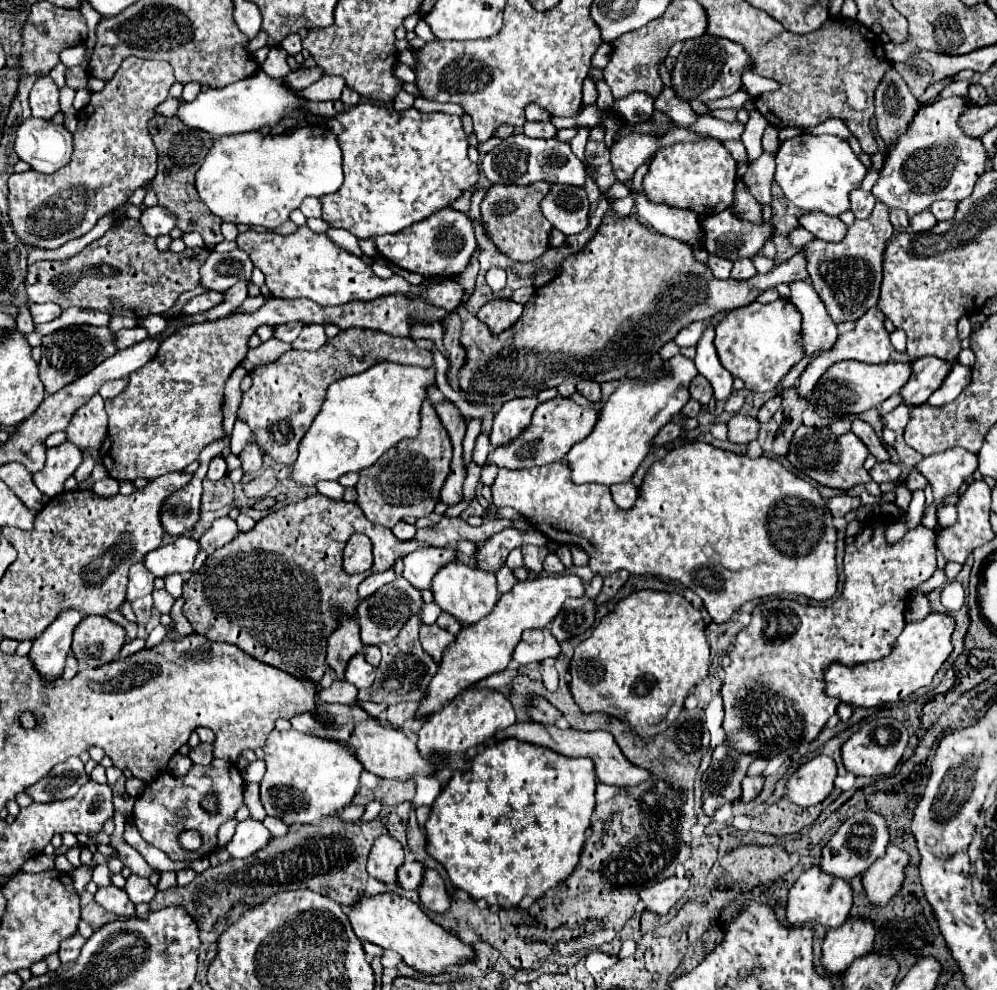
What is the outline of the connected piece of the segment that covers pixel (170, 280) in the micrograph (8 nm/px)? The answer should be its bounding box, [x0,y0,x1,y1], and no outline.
[26,219,210,319]

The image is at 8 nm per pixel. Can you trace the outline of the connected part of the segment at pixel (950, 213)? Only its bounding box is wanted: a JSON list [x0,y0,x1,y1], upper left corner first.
[930,201,958,221]

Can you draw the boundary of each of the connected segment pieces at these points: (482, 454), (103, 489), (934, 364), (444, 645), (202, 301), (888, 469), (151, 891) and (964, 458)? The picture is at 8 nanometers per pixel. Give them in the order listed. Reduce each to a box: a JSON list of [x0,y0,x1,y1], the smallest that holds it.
[[472,433,492,467],[92,477,118,497],[900,357,954,405],[420,625,456,665],[180,291,222,315],[870,461,902,485],[124,875,156,903],[918,447,978,529]]

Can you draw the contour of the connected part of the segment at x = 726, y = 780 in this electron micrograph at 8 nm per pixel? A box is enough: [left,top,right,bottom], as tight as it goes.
[702,743,756,817]

